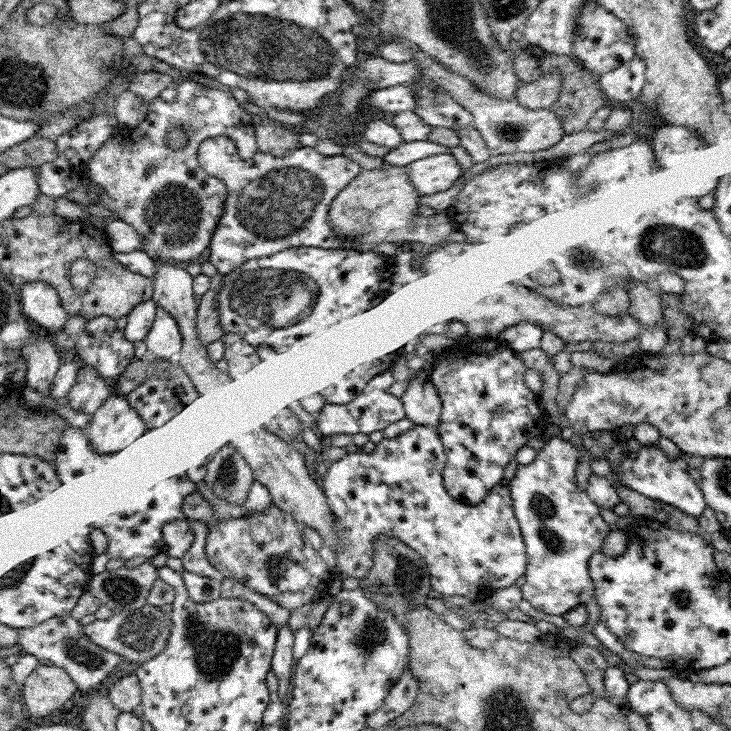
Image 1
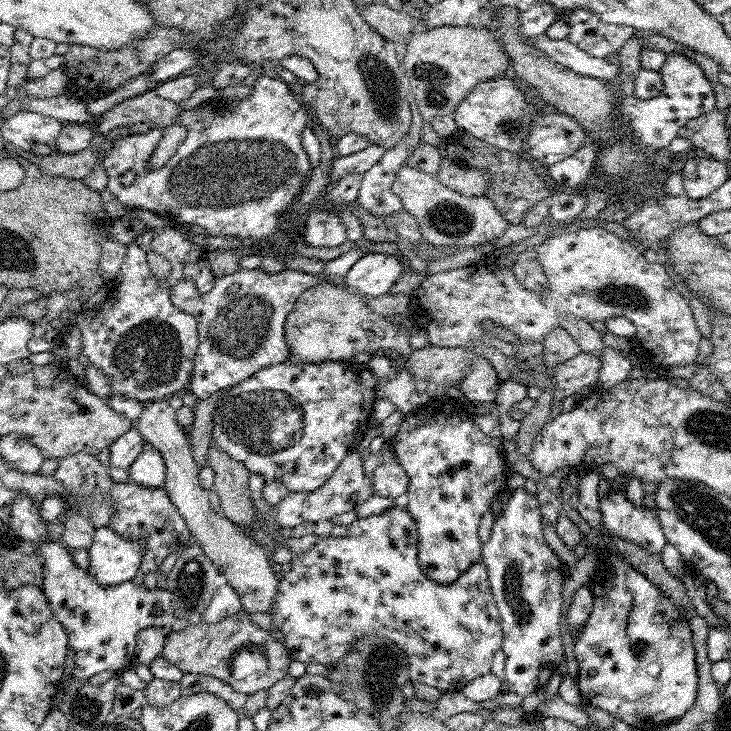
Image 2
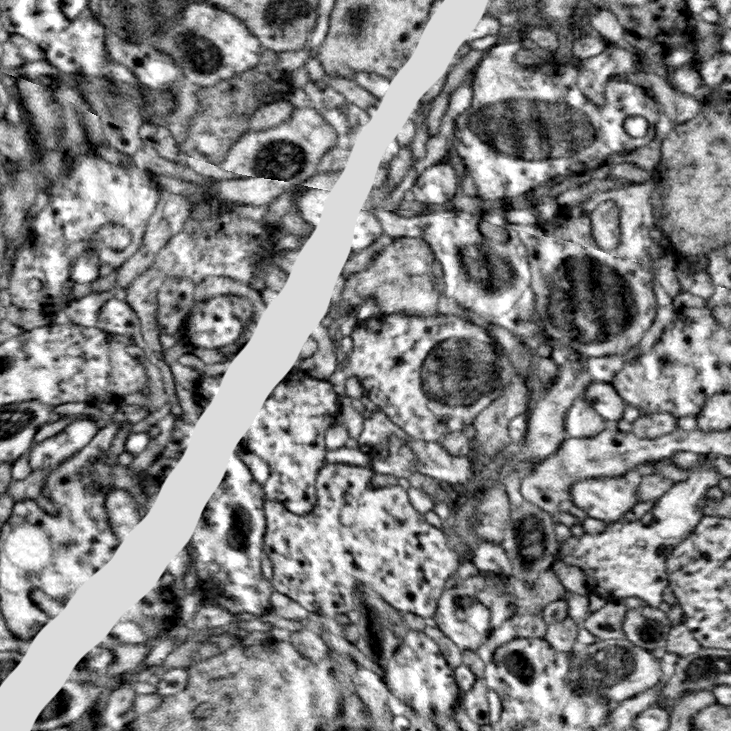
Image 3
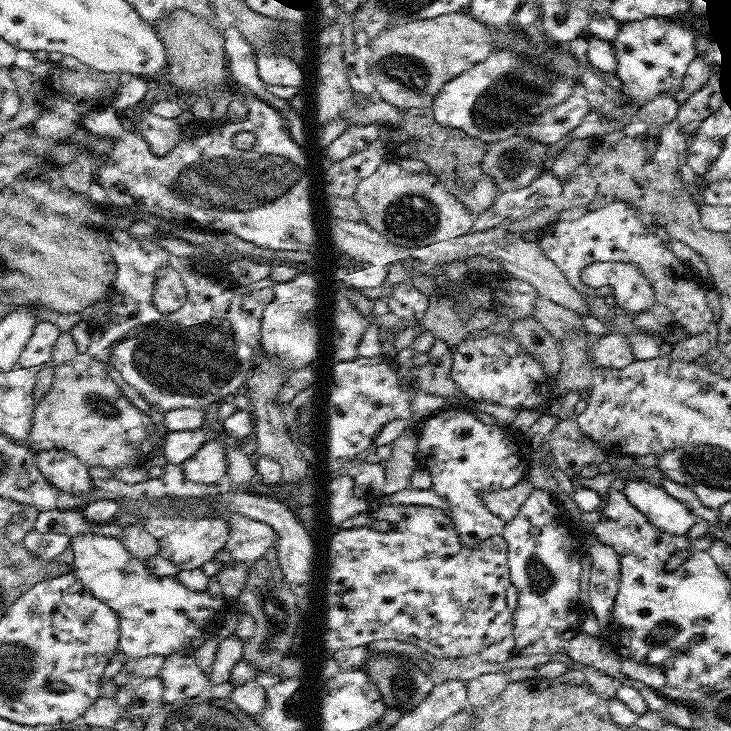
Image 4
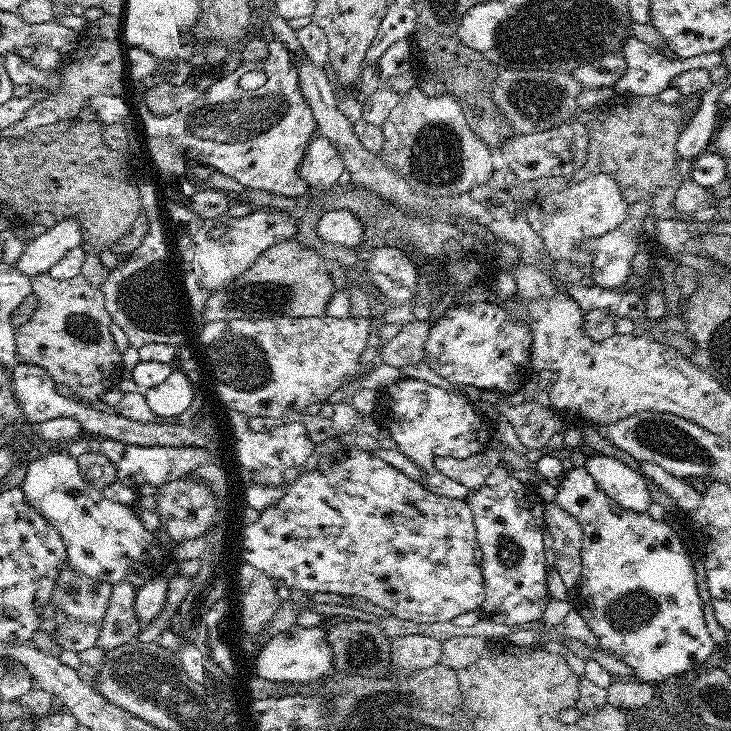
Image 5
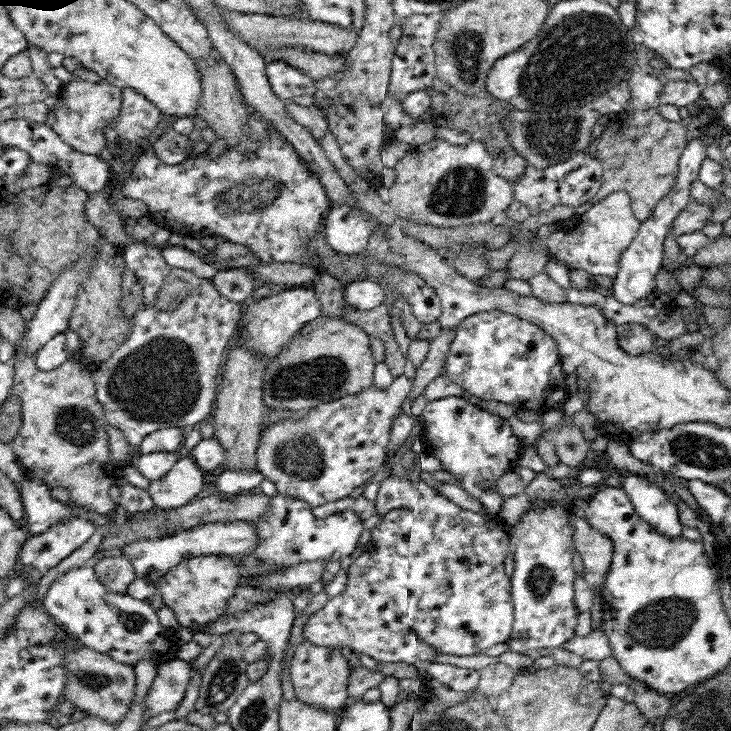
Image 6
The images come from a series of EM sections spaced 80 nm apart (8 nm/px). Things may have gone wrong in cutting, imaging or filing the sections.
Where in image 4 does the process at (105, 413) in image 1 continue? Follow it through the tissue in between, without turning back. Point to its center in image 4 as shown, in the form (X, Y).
(190, 543)

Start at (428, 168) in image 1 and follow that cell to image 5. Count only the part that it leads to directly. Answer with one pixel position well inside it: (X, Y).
(341, 228)

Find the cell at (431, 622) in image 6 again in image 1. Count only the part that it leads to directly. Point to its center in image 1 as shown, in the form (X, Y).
(401, 492)

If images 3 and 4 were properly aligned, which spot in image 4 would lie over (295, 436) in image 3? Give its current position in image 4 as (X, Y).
(466, 472)

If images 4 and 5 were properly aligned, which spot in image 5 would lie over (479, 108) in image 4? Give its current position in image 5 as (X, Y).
(500, 35)

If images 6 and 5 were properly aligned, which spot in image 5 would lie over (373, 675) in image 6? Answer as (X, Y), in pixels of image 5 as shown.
(310, 604)

